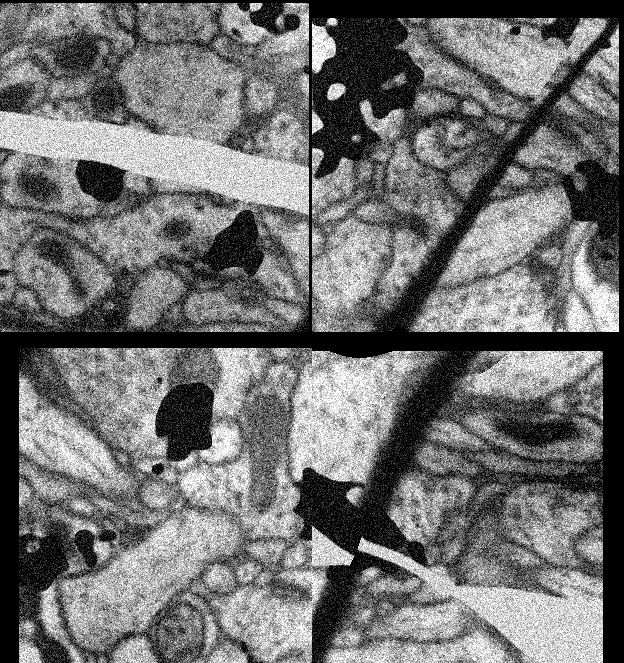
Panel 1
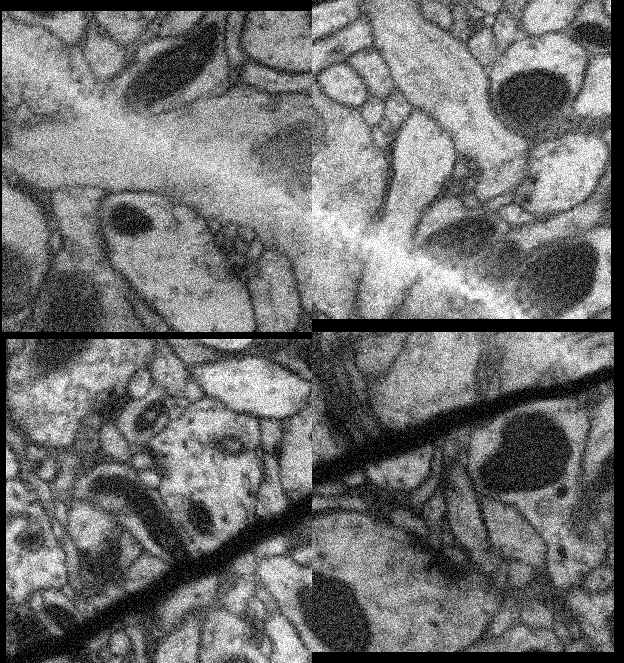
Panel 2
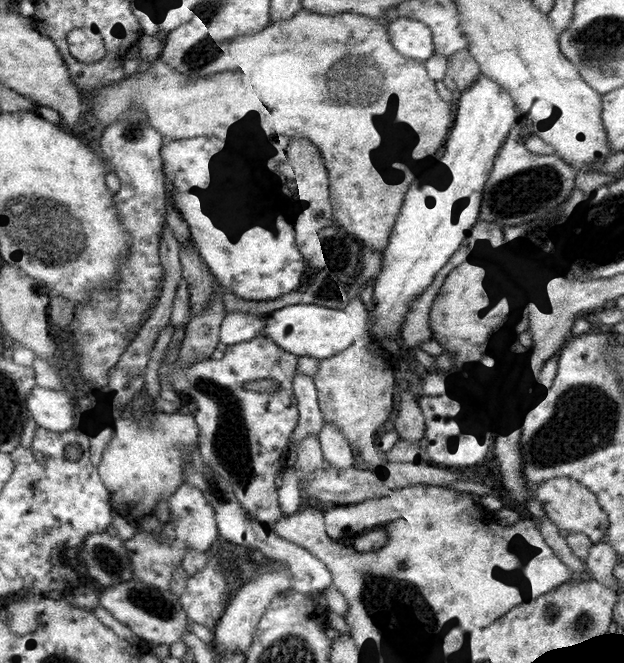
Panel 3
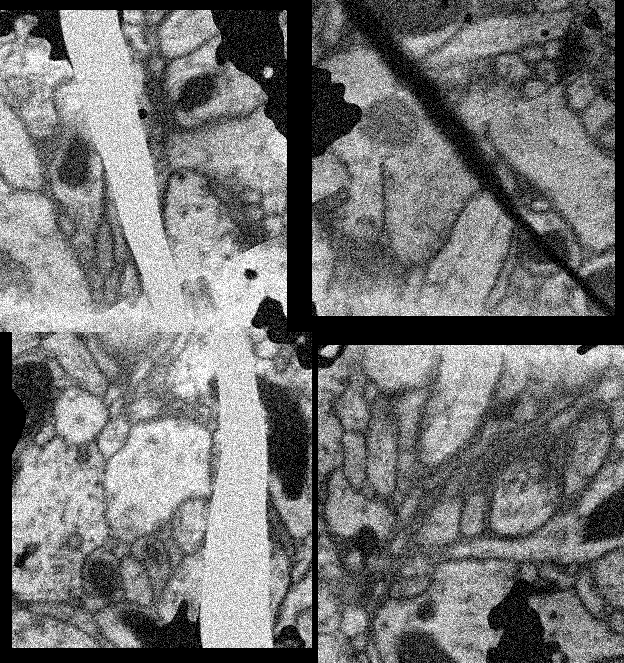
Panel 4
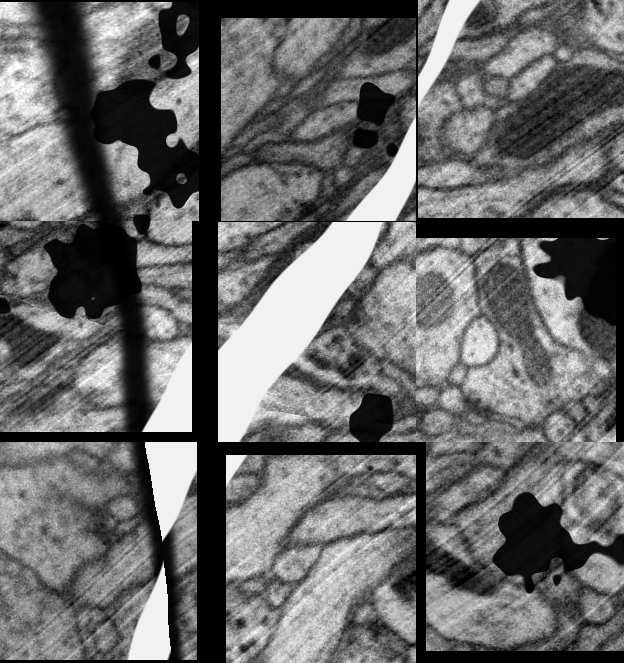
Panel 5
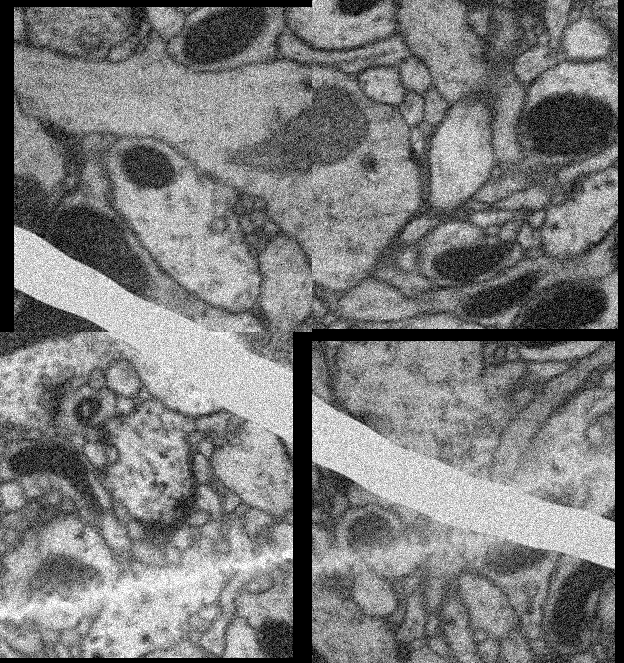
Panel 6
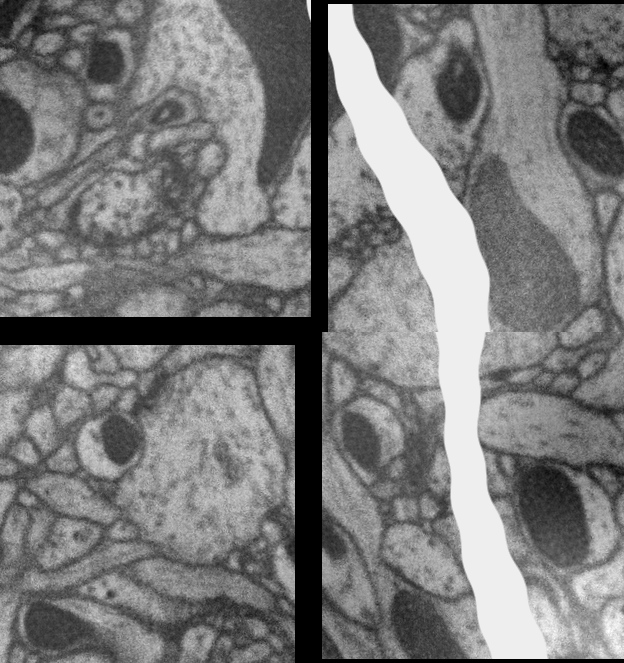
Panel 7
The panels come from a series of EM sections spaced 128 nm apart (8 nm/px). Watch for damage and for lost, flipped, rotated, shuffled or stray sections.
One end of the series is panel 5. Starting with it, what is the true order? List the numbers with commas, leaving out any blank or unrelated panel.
5, 1, 4, 3, 2, 6, 7

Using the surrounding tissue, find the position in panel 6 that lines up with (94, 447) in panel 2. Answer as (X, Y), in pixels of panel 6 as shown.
(40, 417)

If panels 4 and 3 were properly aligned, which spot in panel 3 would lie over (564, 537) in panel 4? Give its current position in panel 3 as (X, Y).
(508, 467)

